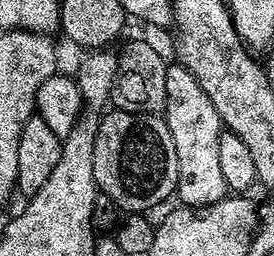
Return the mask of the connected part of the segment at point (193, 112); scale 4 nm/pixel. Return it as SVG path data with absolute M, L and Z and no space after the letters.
M168 63L165 70L165 106L162 117L167 121L169 134L173 134L173 146L177 146L177 178L180 196L184 205L192 208L203 208L228 195L225 174L221 174L221 161L217 154L221 125L217 110L213 110L213 102L209 102L209 94L201 90L197 78L189 74L182 64Z

